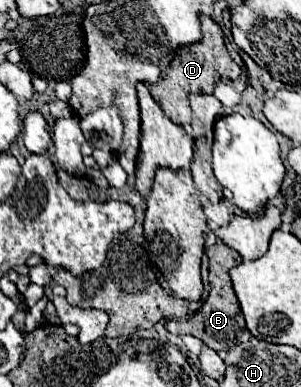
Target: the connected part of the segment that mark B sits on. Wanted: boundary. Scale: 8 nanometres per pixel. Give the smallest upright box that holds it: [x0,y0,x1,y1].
[164,243,246,351]

